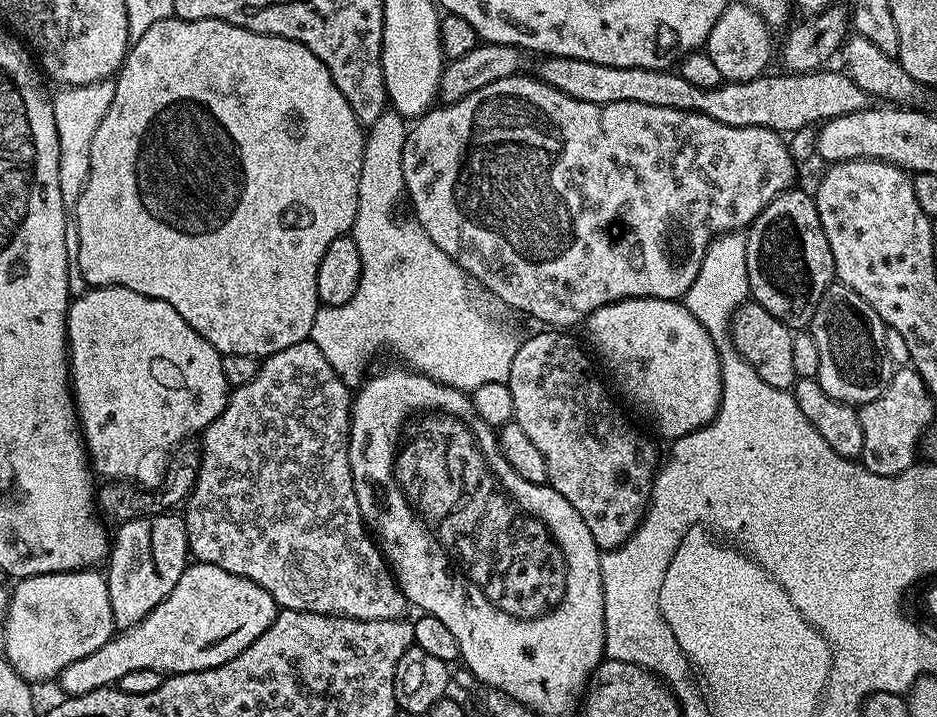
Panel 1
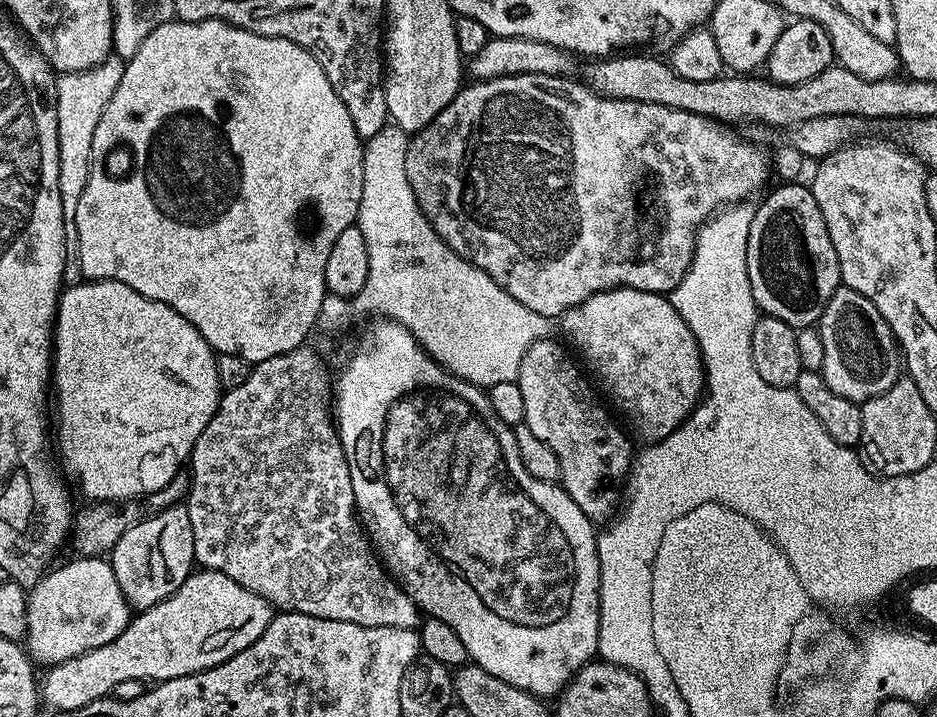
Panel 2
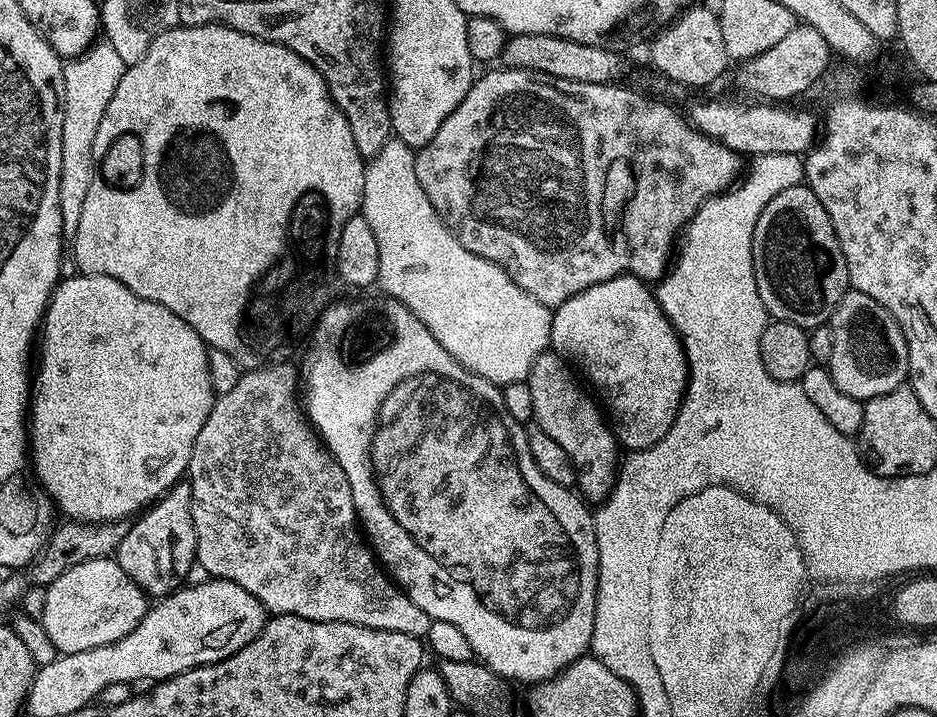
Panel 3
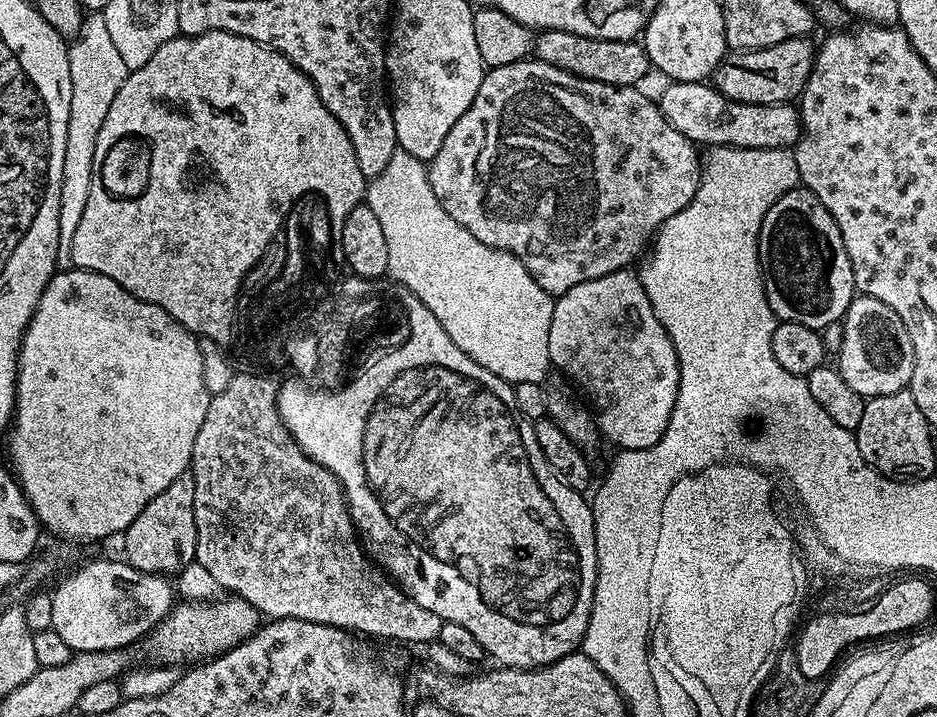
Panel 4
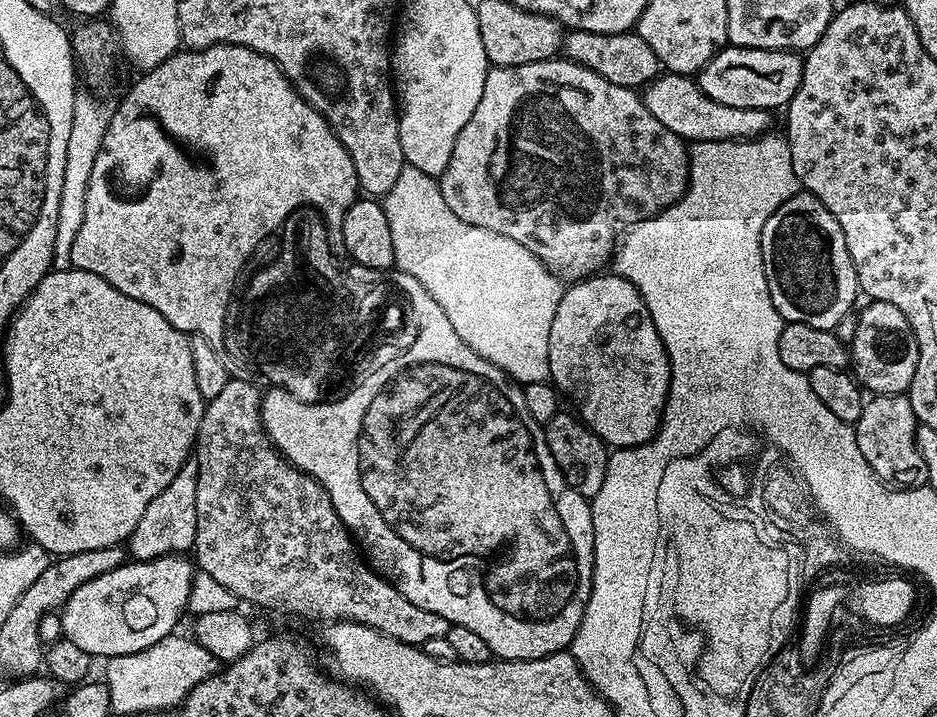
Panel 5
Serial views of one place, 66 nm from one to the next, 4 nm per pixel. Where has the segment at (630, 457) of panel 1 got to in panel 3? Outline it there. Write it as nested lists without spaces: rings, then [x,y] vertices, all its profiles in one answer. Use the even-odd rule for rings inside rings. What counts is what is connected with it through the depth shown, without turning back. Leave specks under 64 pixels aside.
[[[551,350],[534,361],[526,381],[534,398],[532,420],[542,430],[546,430],[546,434],[550,434],[550,438],[554,438],[554,442],[558,442],[558,446],[566,450],[566,454],[570,454],[570,462],[576,471],[575,487],[582,493],[583,499],[588,502],[603,502],[616,485],[618,441],[597,401],[576,385],[577,377],[574,372],[572,377],[571,371],[573,369],[566,361]]]

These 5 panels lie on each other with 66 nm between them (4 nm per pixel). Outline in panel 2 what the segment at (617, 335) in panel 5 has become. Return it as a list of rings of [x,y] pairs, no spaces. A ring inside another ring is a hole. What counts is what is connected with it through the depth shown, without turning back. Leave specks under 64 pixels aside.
[[[611,288],[565,312],[558,324],[571,351],[596,375],[599,391],[612,399],[611,407],[624,415],[631,435],[641,436],[645,445],[669,436],[700,403],[704,391],[700,347],[667,295]]]

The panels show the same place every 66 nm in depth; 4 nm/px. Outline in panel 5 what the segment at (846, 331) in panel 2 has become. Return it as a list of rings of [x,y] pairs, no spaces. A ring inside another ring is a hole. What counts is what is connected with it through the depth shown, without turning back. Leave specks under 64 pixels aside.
[[[873,300],[865,305],[865,308],[858,312],[857,330],[850,345],[851,371],[869,393],[878,396],[899,396],[907,393],[908,387],[914,382],[914,372],[918,370],[918,342],[914,330],[906,314],[902,314],[898,306],[890,306],[890,302],[881,300]]]

